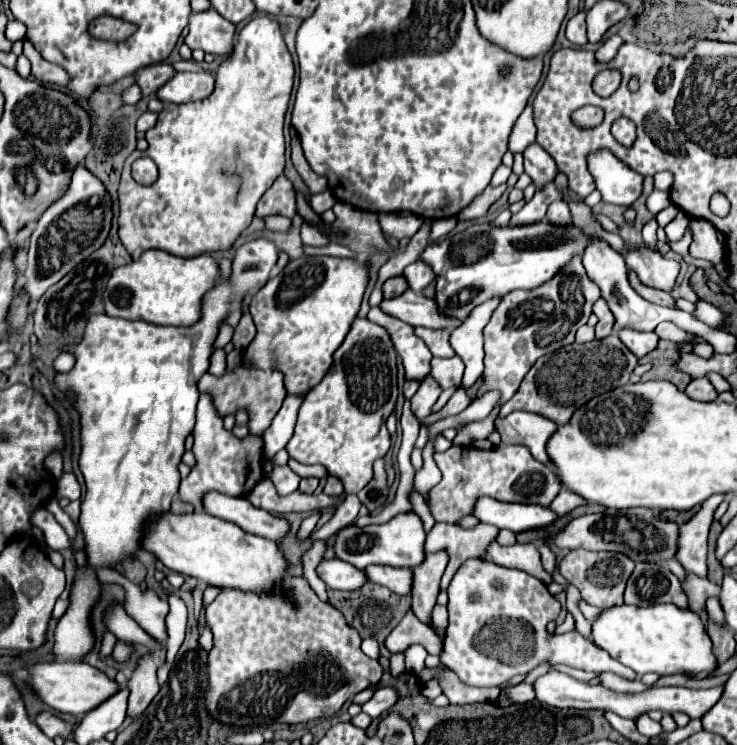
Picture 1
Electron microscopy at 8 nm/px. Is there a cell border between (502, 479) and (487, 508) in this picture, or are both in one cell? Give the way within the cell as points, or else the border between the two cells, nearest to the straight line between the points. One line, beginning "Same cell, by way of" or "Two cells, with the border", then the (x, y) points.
Two cells, with the border (472, 516), (475, 510), (475, 505), (481, 497), (492, 497), (497, 501), (504, 501), (507, 503), (539, 504), (544, 506), (550, 506)

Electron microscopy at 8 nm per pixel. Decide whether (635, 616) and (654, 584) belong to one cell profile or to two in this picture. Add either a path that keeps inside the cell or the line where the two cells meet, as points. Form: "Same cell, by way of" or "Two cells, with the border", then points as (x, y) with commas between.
Two cells, with the border (624, 604), (648, 607), (649, 605), (672, 603), (678, 605), (679, 607), (682, 607), (683, 609), (689, 608)

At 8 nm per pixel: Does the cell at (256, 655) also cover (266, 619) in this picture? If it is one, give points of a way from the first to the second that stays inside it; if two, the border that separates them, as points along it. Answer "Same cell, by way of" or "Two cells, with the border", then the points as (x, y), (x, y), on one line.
Same cell, by way of (264, 643)

